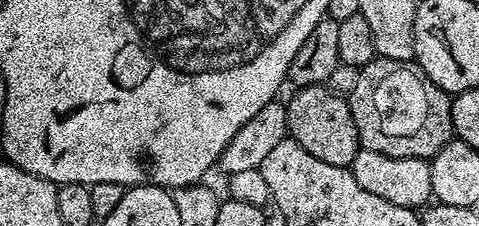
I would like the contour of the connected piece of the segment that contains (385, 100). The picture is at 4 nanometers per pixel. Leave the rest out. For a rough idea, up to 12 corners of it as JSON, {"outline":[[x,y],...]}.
{"outline":[[379,57],[349,94],[359,144],[430,159],[453,140],[451,97]]}

